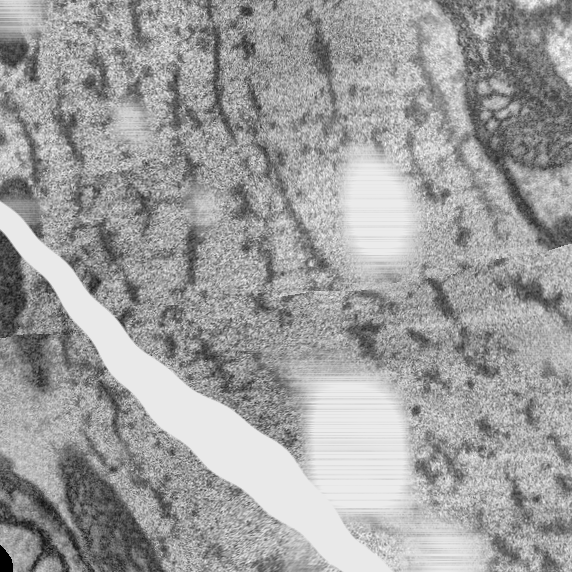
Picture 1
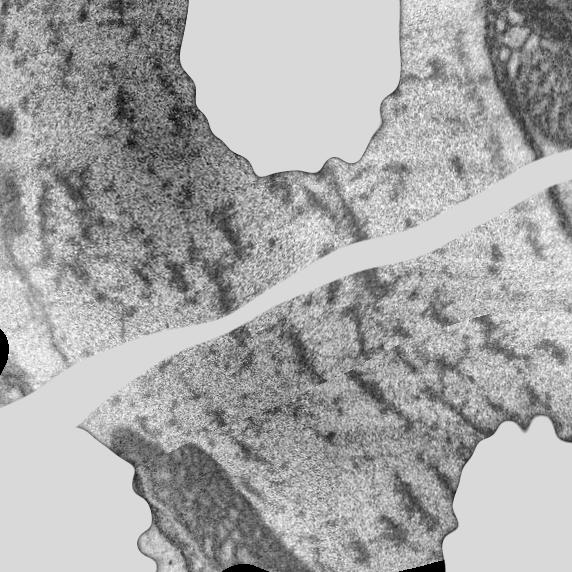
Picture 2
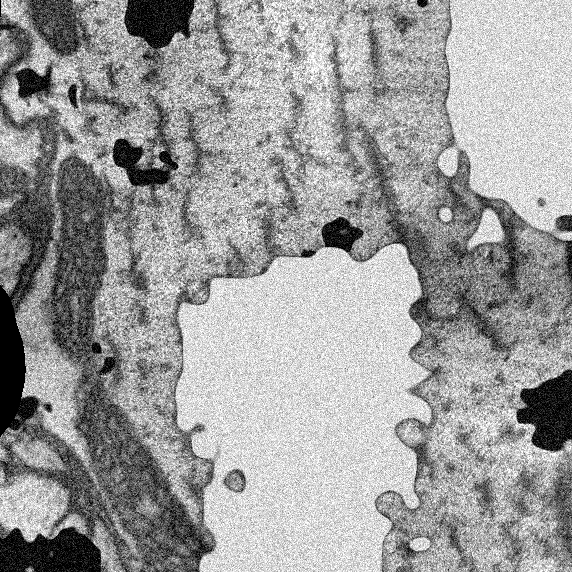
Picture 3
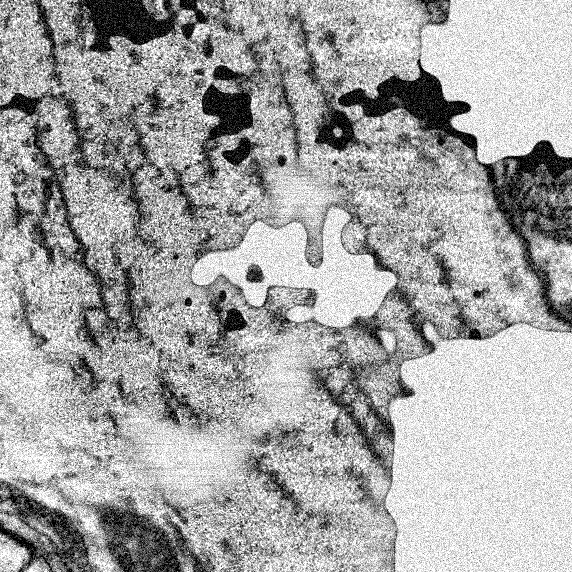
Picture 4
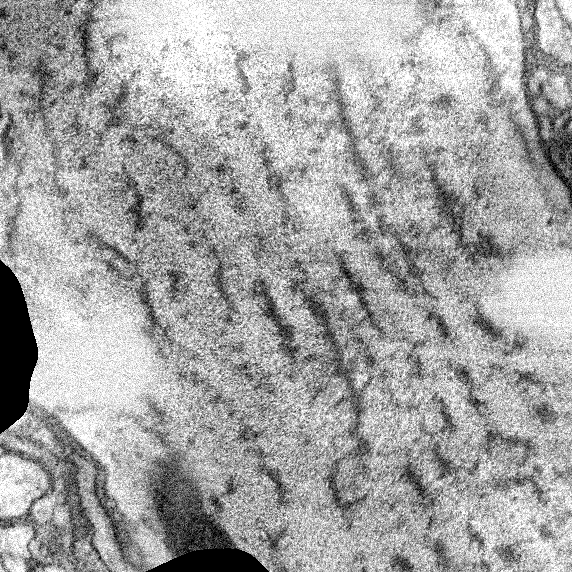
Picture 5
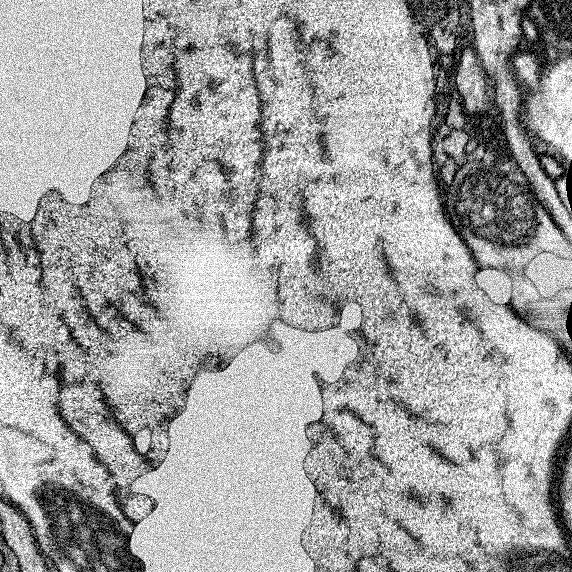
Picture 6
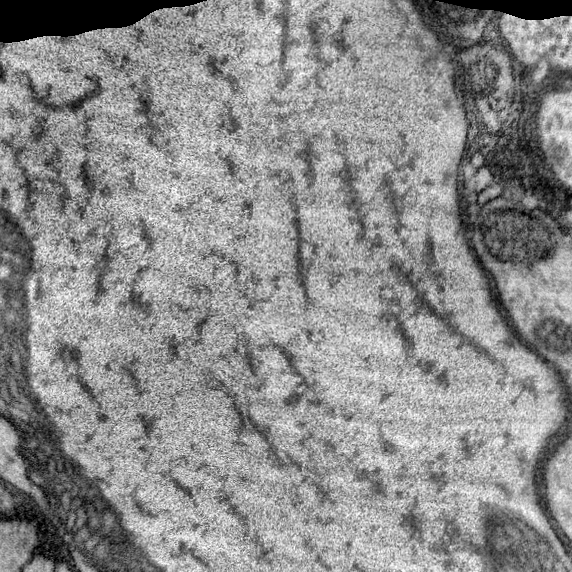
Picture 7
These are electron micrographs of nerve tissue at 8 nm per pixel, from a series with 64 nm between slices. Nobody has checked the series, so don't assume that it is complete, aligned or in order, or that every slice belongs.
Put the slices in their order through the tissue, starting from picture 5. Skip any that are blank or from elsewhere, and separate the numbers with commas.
5, 4, 6, 2, 1, 3, 7

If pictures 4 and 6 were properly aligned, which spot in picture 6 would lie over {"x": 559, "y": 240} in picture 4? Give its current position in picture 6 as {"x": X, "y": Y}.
{"x": 508, "y": 252}

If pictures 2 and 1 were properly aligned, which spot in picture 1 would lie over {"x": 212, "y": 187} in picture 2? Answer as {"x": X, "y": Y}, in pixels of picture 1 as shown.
{"x": 202, "y": 248}

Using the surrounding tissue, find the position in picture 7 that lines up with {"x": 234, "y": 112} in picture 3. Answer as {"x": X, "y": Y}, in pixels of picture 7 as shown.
{"x": 171, "y": 154}

